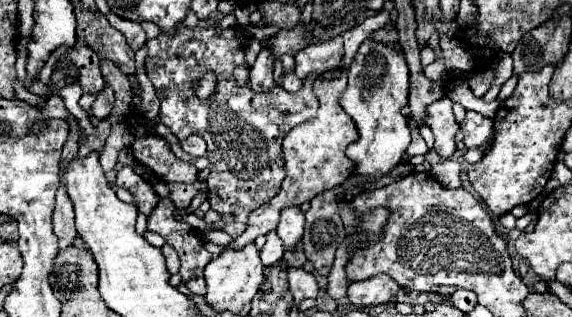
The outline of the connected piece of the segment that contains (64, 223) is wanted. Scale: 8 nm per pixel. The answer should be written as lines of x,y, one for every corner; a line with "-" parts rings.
61,180
59,190
57,190
57,204
53,212
53,232
59,238
59,250
67,250
73,244
73,238
77,236
75,222
73,222
73,206
67,196
65,184

